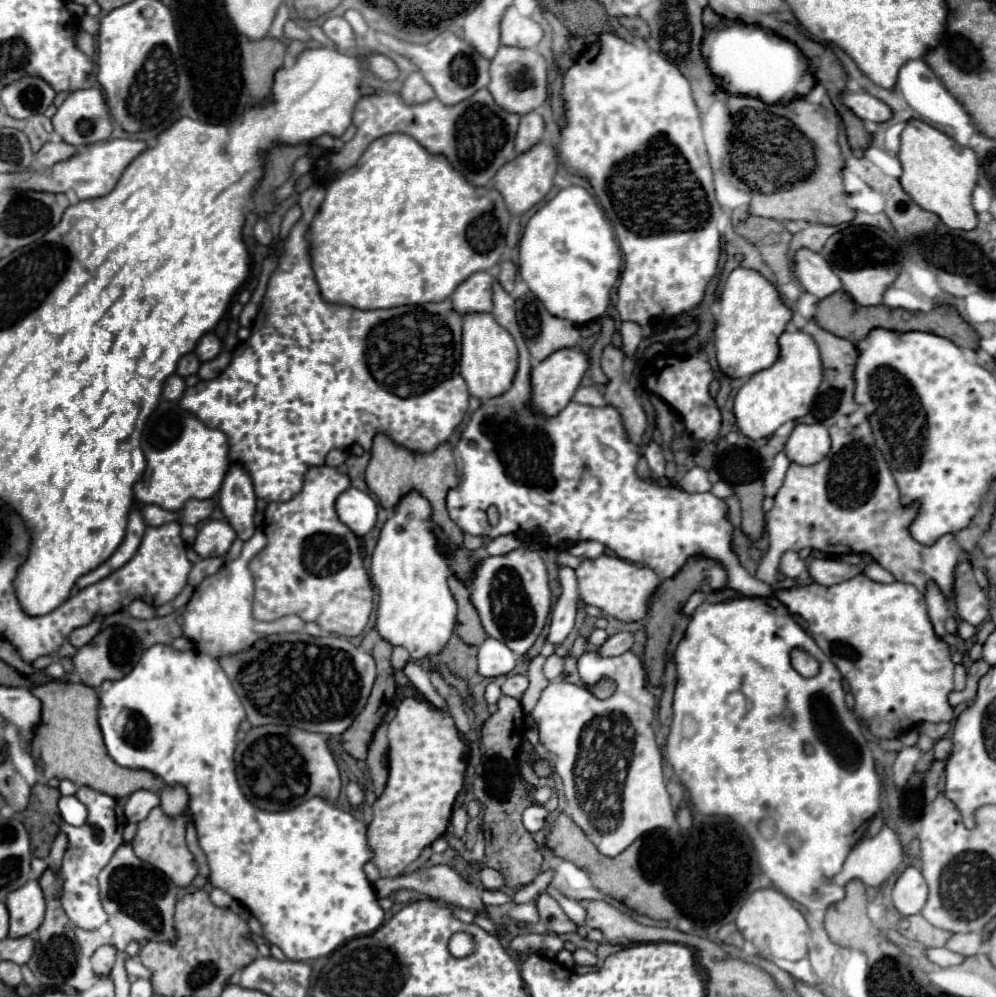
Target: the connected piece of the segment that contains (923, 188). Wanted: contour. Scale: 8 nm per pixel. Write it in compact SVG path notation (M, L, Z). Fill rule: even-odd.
M909 120L901 134L899 160L903 166L899 182L917 206L937 214L951 230L973 230L977 226L977 212L973 210L971 194L977 186L979 174L977 156L971 148L959 146L953 138L921 120Z

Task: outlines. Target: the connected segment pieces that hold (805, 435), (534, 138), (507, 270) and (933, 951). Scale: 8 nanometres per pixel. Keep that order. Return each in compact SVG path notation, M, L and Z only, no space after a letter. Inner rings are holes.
M797 424L785 444L785 452L791 462L809 466L819 462L829 452L829 446L829 432L823 424Z
M529 112L521 116L521 124L517 130L517 138L515 138L515 150L525 152L529 150L533 144L537 144L543 138L543 118L537 112Z
M503 260L499 266L501 266L501 272L499 272L499 276L497 276L499 284L503 286L503 290L505 290L505 292L513 292L515 274L517 274L517 268L515 268L515 264L513 264L511 260Z
M927 948L925 954L937 966L955 966L955 964L961 964L965 960L961 954L955 954L947 948Z

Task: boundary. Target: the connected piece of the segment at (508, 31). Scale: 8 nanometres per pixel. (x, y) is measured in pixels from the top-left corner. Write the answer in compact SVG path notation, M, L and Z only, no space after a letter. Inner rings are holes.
M509 8L501 20L501 44L517 48L533 48L541 42L543 28L529 16L519 16L515 8Z

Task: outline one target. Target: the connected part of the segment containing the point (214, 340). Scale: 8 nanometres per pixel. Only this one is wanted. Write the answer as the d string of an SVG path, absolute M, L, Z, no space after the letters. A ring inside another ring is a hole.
M213 332L205 334L205 336L199 340L197 348L195 348L195 354L199 356L199 360L201 360L201 362L213 360L219 352L221 352L221 340L219 340Z

